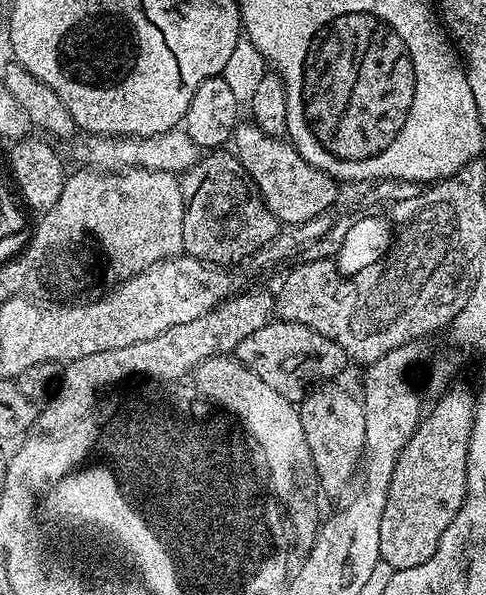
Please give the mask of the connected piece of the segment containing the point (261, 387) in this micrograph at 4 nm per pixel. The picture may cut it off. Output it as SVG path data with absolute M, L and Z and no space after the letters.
M224 354L200 363L192 371L192 382L198 394L200 392L204 397L211 398L218 405L215 407L237 419L249 437L261 442L272 463L271 484L281 494L281 501L288 513L289 529L295 539L298 537L303 548L313 546L320 525L318 506L310 499L310 489L316 486L316 475L310 465L312 452L308 452L308 440L304 440L304 428L300 425L297 405L264 384L260 376L244 368L237 358Z

